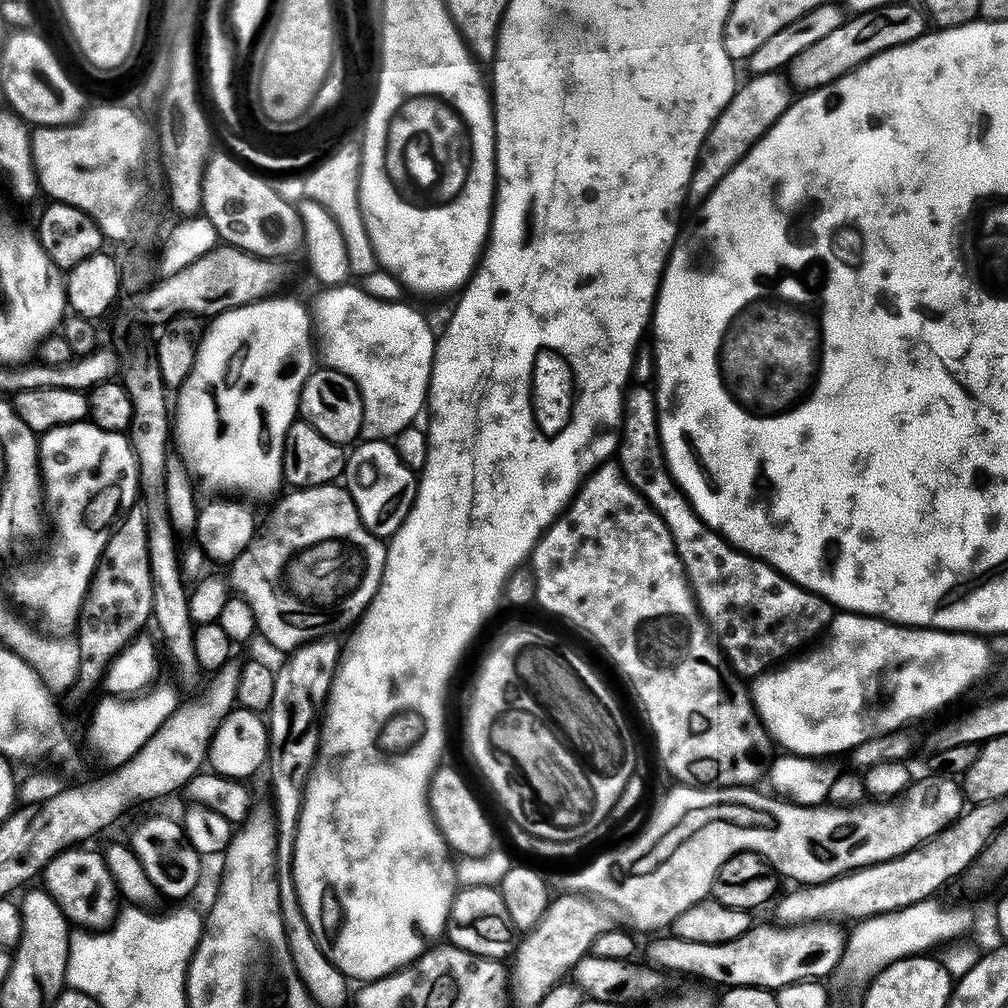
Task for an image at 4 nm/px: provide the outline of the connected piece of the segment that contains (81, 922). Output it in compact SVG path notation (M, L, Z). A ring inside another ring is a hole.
M77 846L60 856L55 856L42 873L43 887L52 896L54 902L63 910L68 923L80 930L107 930L116 923L118 907L118 889L115 878L111 874L110 866L105 857L99 852L87 852L89 849L84 846Z

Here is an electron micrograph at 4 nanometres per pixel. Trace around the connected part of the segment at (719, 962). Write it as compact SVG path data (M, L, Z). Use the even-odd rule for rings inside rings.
M815 922L778 928L754 926L742 938L725 944L703 944L669 938L656 940L648 948L648 956L657 969L666 968L697 976L712 984L721 984L721 989L766 988L779 990L797 984L799 980L823 981L838 967L843 958L846 932L836 922Z

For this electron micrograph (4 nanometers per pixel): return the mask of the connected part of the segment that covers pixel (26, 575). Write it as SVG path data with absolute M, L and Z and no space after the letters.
M91 422L55 428L43 433L38 443L44 499L50 509L51 523L52 520L56 523L56 549L41 568L36 568L33 572L24 572L13 582L11 599L13 601L16 599L18 603L25 604L36 612L45 612L48 616L76 618L81 613L97 564L107 550L108 540L113 534L120 507L123 506L124 500L137 499L140 489L139 464L133 450L133 443L127 435L107 432Z

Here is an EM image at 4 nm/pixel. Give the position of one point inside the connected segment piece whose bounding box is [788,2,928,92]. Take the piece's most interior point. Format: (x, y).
(861, 38)

